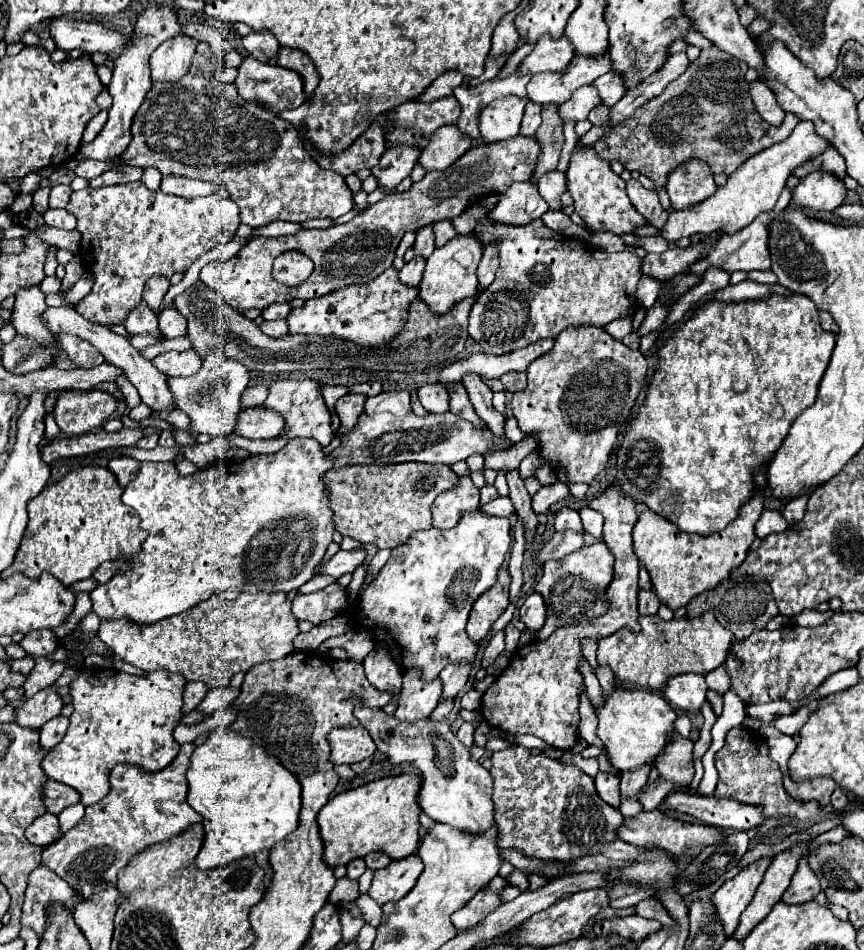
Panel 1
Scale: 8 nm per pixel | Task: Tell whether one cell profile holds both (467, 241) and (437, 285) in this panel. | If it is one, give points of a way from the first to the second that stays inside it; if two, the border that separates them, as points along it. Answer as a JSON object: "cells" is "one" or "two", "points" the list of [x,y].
{"cells":"one","points":[[435,261]]}

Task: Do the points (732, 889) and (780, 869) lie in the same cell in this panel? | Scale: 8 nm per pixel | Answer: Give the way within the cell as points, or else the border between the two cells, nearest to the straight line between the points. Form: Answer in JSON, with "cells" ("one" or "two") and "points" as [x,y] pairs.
{"cells":"two","points":[[736,929],[739,925],[740,915],[747,909],[748,903],[751,903],[757,888],[759,888],[763,881],[767,868],[772,864],[772,858]]}

